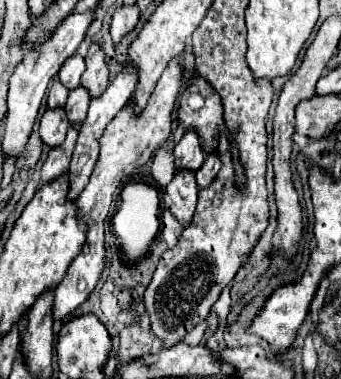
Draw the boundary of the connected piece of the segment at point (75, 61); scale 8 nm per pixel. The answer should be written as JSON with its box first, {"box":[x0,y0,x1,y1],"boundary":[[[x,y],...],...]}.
{"box":[59,55,85,91],"boundary":[[[71,55],[59,71],[59,81],[71,91],[71,89],[79,87],[83,71],[85,71],[85,61],[79,55]]]}

